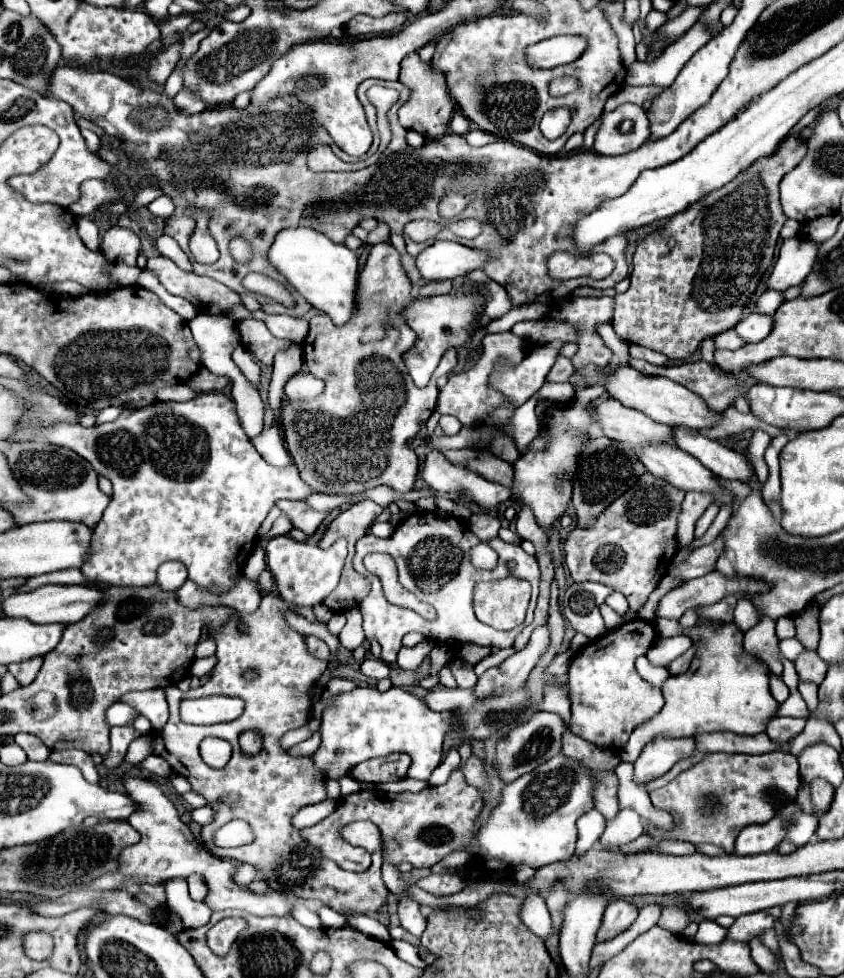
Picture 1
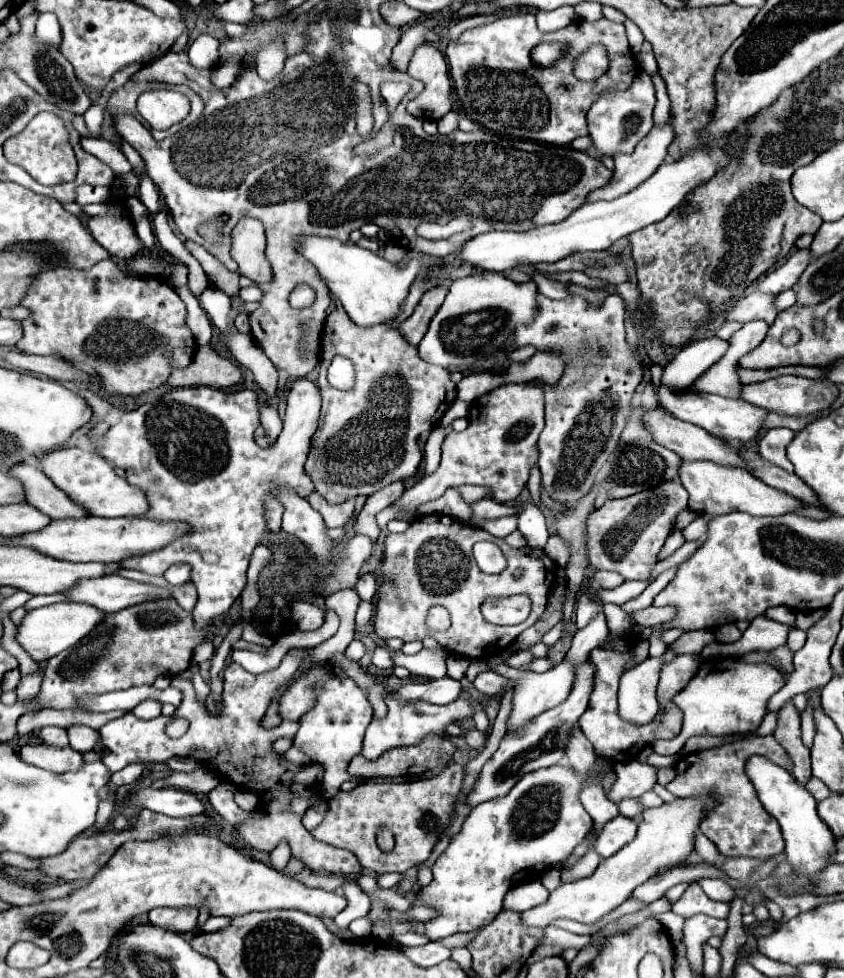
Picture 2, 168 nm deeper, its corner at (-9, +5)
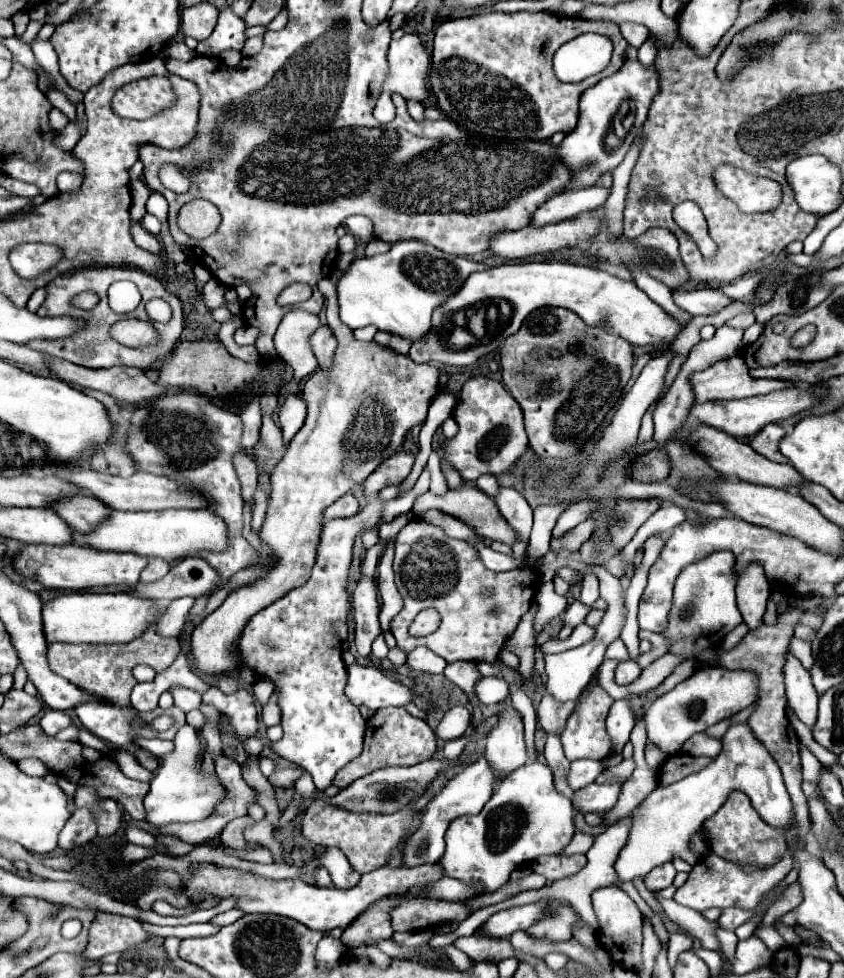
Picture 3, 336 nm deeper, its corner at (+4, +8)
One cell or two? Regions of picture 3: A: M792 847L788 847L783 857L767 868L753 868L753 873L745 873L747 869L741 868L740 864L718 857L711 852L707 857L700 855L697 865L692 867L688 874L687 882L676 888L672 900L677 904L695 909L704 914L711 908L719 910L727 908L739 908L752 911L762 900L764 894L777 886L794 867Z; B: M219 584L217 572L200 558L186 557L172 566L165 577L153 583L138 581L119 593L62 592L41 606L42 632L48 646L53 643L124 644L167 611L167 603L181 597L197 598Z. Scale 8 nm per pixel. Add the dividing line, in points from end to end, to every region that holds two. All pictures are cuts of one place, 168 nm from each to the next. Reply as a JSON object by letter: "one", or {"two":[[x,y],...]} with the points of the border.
{"A":"one","B":{"two":[[123,592],[136,597],[153,601],[164,601],[166,603]]}}

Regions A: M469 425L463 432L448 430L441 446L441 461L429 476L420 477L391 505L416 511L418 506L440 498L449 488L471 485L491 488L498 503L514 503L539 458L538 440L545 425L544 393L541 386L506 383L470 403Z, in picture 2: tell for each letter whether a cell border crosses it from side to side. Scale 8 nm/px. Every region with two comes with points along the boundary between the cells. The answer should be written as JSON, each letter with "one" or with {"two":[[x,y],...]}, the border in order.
{"A":"one"}

